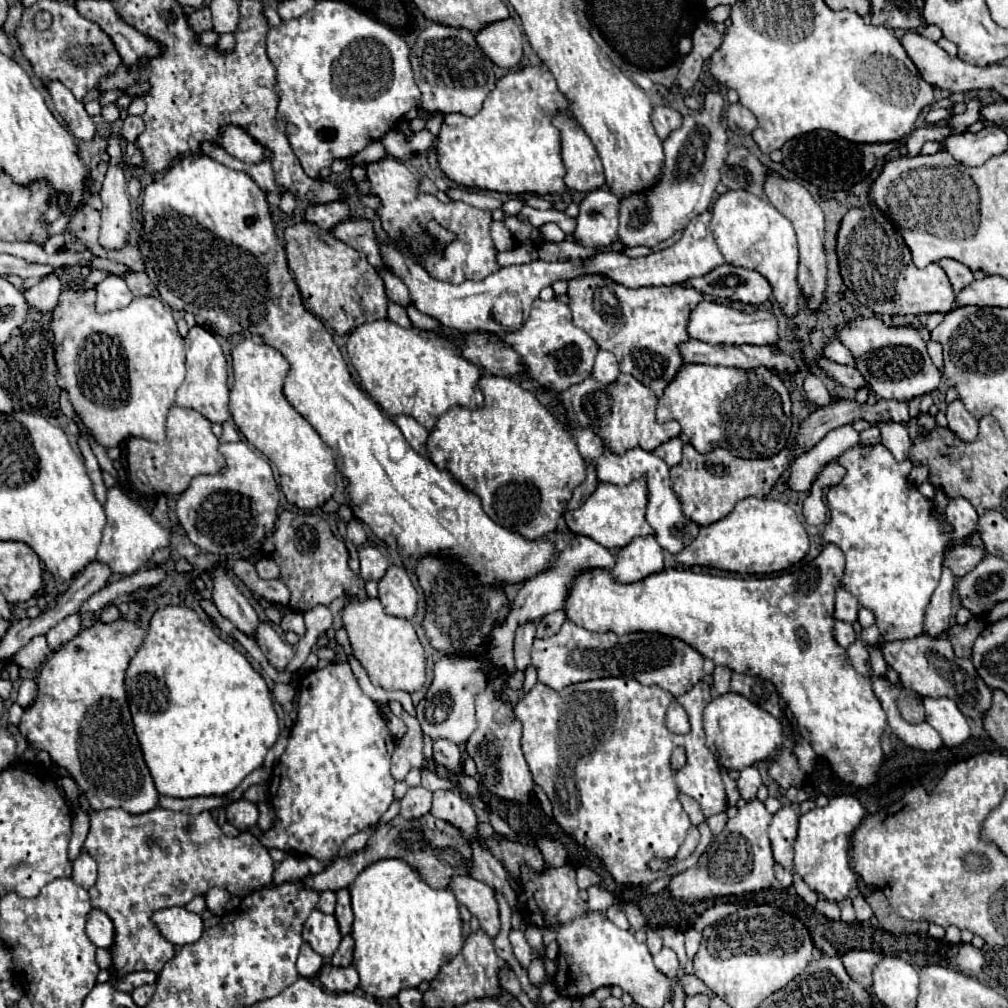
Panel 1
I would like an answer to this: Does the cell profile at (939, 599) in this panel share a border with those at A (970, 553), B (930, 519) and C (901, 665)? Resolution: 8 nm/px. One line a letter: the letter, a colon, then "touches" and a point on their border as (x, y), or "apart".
A: touches (951, 570)
B: touches (930, 598)
C: touches (933, 636)

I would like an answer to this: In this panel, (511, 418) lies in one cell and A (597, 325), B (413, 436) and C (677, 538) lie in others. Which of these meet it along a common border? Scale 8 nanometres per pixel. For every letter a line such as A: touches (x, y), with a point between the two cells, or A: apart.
A: apart
B: touches (426, 445)
C: touches (575, 445)

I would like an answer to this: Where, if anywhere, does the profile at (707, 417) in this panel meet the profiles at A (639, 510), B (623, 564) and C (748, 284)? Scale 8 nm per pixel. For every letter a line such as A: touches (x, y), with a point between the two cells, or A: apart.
A: apart
B: apart
C: apart

